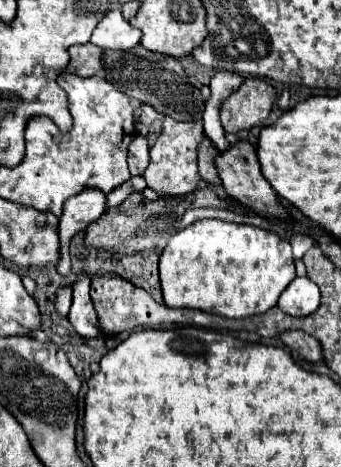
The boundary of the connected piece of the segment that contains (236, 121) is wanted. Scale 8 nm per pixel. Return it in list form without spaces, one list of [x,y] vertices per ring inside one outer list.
[[[248,78],[240,90],[236,90],[220,106],[220,120],[224,130],[238,132],[250,130],[268,118],[276,98],[276,88],[264,80]]]

